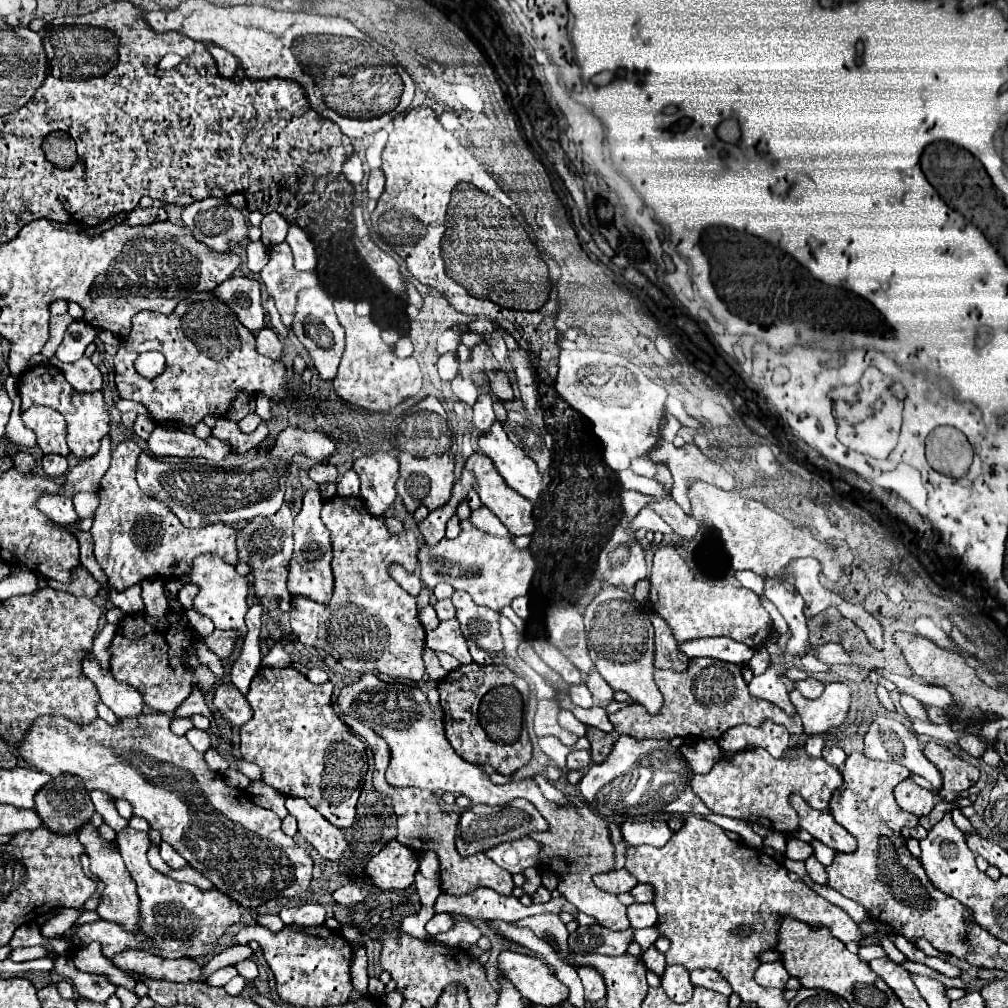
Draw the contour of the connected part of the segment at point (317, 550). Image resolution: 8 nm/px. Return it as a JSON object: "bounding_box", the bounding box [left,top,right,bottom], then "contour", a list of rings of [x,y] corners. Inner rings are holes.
{"bounding_box":[289,490,333,604],"contour":[[[309,490],[303,498],[303,508],[295,516],[293,526],[293,538],[295,538],[295,550],[293,560],[289,568],[289,592],[291,596],[305,596],[319,604],[327,604],[333,594],[333,574],[331,574],[331,542],[329,542],[329,530],[323,526],[319,514],[323,508],[323,498],[319,490]]]}

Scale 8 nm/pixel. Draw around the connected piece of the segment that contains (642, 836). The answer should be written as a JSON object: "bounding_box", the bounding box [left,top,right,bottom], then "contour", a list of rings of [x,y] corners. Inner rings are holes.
{"bounding_box":[621,820,675,846],"contour":[[[627,820],[621,826],[623,840],[629,846],[639,846],[639,844],[651,844],[651,846],[665,846],[671,836],[675,834],[667,822],[663,820]]]}

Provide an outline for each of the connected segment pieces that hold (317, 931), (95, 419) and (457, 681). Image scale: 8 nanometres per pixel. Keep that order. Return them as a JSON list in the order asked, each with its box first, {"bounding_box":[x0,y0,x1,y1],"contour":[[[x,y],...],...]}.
[{"bounding_box":[233,924,353,1006],"contour":[[[255,924],[255,926],[247,926],[243,930],[239,930],[233,936],[235,942],[247,944],[251,940],[259,942],[265,960],[269,964],[269,968],[275,974],[277,980],[277,994],[283,1002],[293,1004],[293,1006],[329,1006],[329,1004],[347,1004],[353,992],[353,984],[351,984],[351,960],[353,960],[353,948],[351,944],[343,938],[343,934],[339,930],[331,930],[325,926],[283,926],[281,932],[271,932],[267,926]]]},{"bounding_box":[19,364,109,458],"contour":[[[39,364],[33,368],[27,368],[23,376],[19,378],[19,394],[21,394],[21,410],[27,410],[29,406],[49,406],[59,410],[69,426],[67,432],[67,444],[73,456],[77,458],[91,458],[99,452],[101,440],[109,434],[109,412],[105,408],[103,392],[77,392],[61,372],[51,364]]]},{"bounding_box":[439,662,531,776],"contour":[[[475,662],[467,666],[457,666],[449,676],[439,684],[441,694],[441,706],[445,712],[445,734],[455,748],[455,752],[473,764],[491,764],[499,774],[511,776],[515,770],[525,766],[531,760],[531,742],[527,736],[527,730],[523,730],[521,722],[511,720],[499,720],[487,730],[479,722],[479,704],[481,698],[495,686],[505,686],[515,682],[515,672],[511,672],[507,666],[479,666]]]}]

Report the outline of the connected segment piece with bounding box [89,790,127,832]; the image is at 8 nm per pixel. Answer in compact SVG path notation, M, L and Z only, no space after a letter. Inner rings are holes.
M93 790L93 792L89 792L89 796L91 796L93 804L95 804L95 810L103 816L105 824L109 824L115 832L119 832L119 830L123 830L127 826L127 820L117 814L115 800L109 794L105 794L101 790Z

